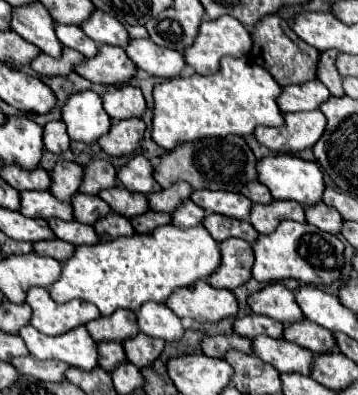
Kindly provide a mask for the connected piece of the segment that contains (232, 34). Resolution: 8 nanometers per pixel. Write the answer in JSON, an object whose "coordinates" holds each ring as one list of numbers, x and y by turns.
{"coordinates":[[231,16,205,20,191,46,183,50,185,62,199,74,213,74,219,70,221,56,245,56,251,50,251,34]]}

